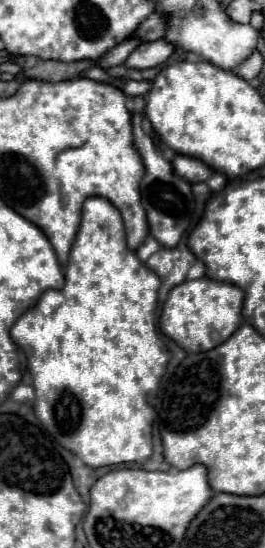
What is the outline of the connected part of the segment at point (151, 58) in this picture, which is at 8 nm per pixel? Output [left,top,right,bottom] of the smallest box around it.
[125,39,175,69]

